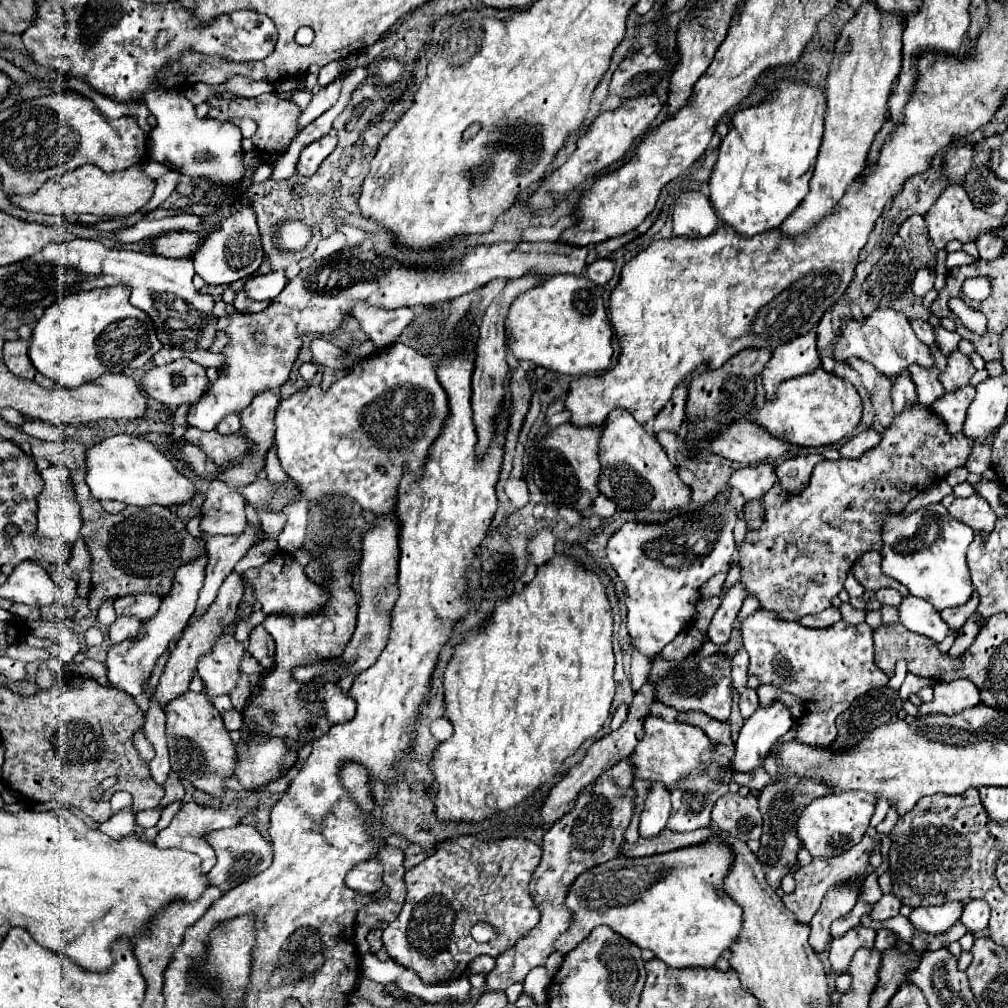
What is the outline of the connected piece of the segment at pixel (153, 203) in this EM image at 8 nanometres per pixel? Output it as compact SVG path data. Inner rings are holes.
M169 170L163 178L158 178L157 188L155 188L151 200L139 210L139 213L144 214L145 212L150 212L158 208L167 198L169 198L169 196L171 196L171 194L173 194L173 190L175 190L177 184L179 184L179 178L181 178L181 174L179 174L177 170Z

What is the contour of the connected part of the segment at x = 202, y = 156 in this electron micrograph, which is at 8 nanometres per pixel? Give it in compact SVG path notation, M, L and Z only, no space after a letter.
M155 88L145 98L149 112L157 118L155 128L149 132L147 148L149 158L165 164L167 168L179 168L187 176L205 176L219 186L235 186L243 176L243 150L241 130L233 122L221 122L213 118L197 118L193 104L179 88Z

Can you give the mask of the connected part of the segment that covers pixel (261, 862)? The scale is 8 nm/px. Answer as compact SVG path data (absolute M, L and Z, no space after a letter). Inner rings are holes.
M233 826L233 828L223 828L223 830L213 830L209 834L205 834L205 840L213 846L215 854L217 854L217 866L215 872L209 872L207 878L221 888L221 892L227 892L231 888L235 888L237 884L257 876L259 872L263 872L265 868L269 868L271 860L273 860L273 848L267 840L263 840L263 836L253 828L253 826Z

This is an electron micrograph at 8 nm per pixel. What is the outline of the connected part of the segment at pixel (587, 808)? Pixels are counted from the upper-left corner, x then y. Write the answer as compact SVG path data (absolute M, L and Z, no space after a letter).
M631 758L619 760L609 772L603 772L591 786L591 790L581 792L577 796L573 808L561 816L543 836L543 858L537 870L533 872L533 880L529 884L531 896L541 912L541 920L535 928L531 928L525 936L521 936L511 948L497 956L497 966L487 974L485 990L505 990L515 982L523 982L529 970L535 966L543 966L545 960L555 950L557 936L565 934L571 928L573 912L569 912L565 900L573 880L587 872L589 868L609 862L621 856L623 834L629 828L629 822L635 812L635 794L633 792L633 762Z

